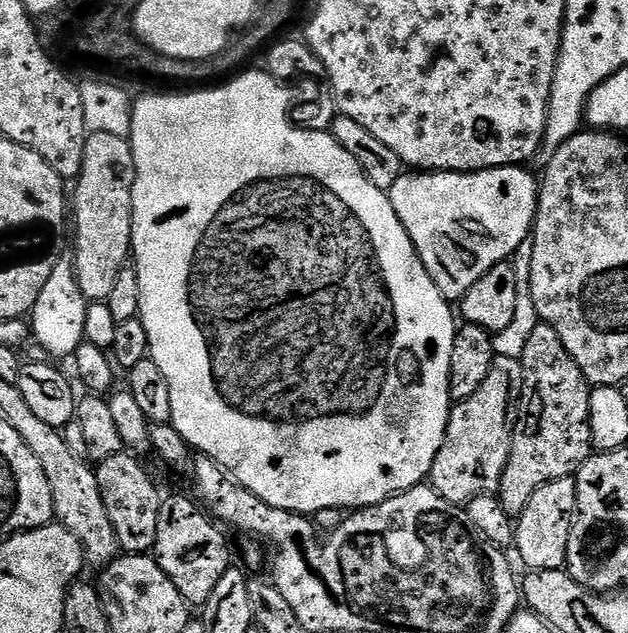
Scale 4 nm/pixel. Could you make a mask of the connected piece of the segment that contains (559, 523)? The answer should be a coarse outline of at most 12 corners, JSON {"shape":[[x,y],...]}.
{"shape":[[576,477],[539,488],[515,522],[526,571],[566,569]]}

